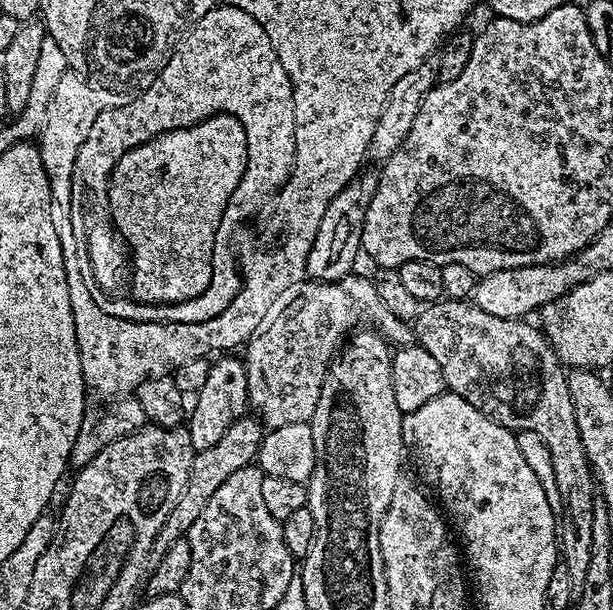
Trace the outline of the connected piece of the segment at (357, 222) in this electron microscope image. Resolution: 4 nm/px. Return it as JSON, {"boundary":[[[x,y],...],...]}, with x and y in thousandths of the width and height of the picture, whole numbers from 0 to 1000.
{"boundary":[[[591,280],[569,295],[566,307],[560,307],[560,313],[553,313],[540,333],[533,333],[533,346],[527,346],[507,418],[501,418],[498,446],[511,461],[551,461],[577,446],[576,433],[582,421],[591,420],[592,359],[599,359],[599,339],[605,339],[605,326],[612,326],[620,292],[620,282]]]}

